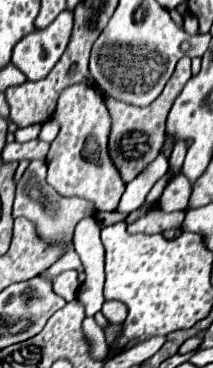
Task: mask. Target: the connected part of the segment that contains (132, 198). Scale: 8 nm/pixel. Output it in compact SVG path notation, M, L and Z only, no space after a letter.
M161 153L135 181L127 183L127 189L121 197L117 210L121 213L131 213L139 205L143 205L143 201L145 201L147 193L151 191L151 187L155 185L155 181L159 177L163 177L165 173L167 173L167 161L165 161L165 155Z

